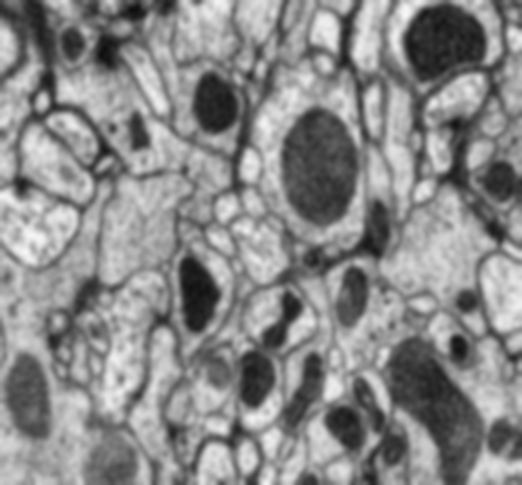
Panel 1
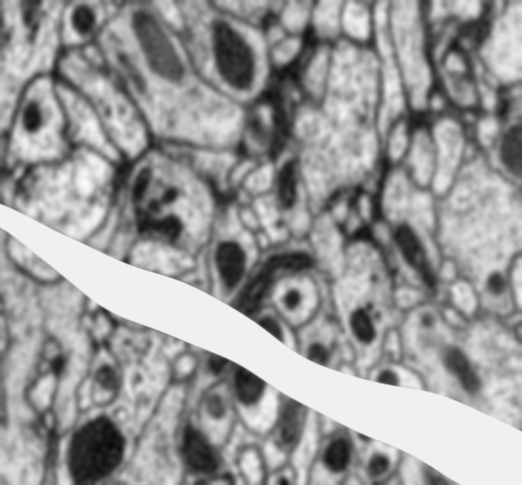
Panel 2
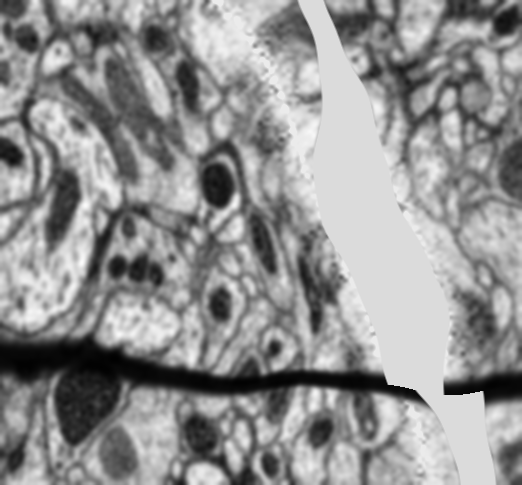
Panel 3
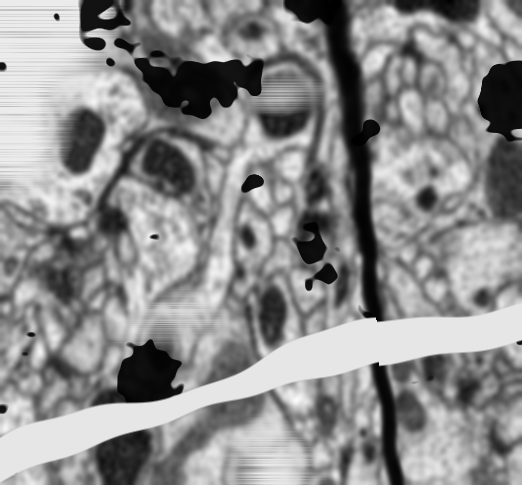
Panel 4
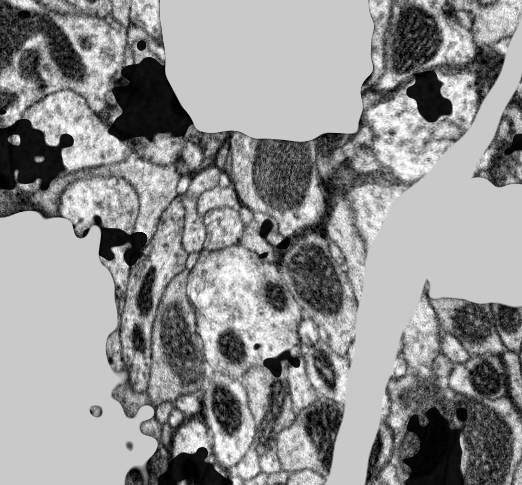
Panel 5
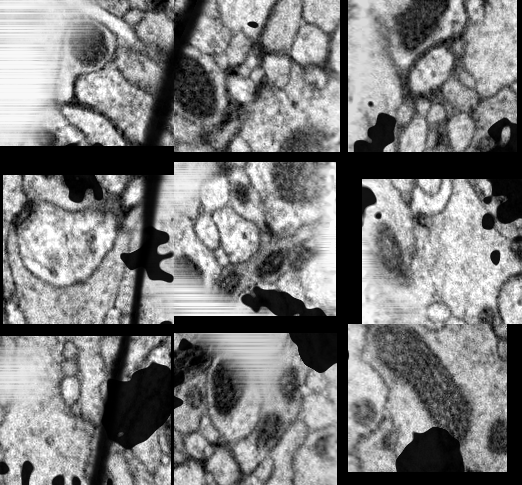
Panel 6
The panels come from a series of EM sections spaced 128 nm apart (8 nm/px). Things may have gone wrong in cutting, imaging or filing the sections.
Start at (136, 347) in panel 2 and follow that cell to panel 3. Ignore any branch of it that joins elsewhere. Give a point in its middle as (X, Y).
(86, 392)

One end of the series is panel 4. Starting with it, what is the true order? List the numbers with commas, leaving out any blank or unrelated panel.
4, 3, 2, 6, 1, 5

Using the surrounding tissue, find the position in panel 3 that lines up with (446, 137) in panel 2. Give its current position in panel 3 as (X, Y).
(447, 151)

